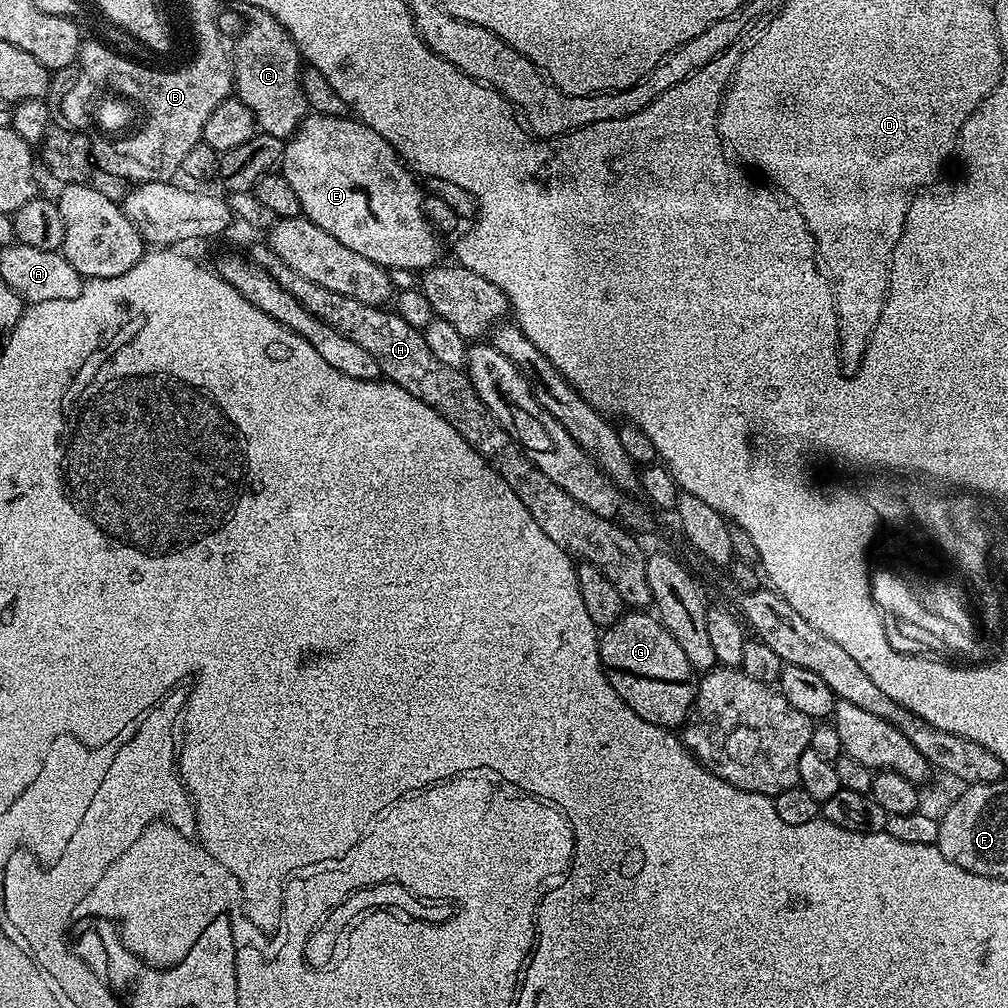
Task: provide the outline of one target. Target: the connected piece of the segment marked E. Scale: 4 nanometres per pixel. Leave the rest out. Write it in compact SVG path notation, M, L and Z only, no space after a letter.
M309 114L305 116L304 121L300 123L296 130L296 135L285 143L284 152L280 156L278 171L281 176L286 178L290 190L294 190L294 198L298 198L301 213L310 222L314 222L314 226L326 230L326 234L330 234L333 238L338 238L338 242L342 242L342 246L354 250L354 254L362 254L362 258L370 258L370 262L374 262L385 270L397 268L398 270L408 270L413 274L420 274L423 273L425 268L437 266L438 258L436 258L436 255L440 252L439 246L436 245L438 233L432 228L430 221L425 216L424 200L426 196L421 187L416 186L417 177L410 174L404 161L394 150L394 146L390 146L390 142L386 142L386 138L382 138L382 134L374 134L374 130L370 130L370 126L366 126L361 120L349 118L347 115L321 116Z

